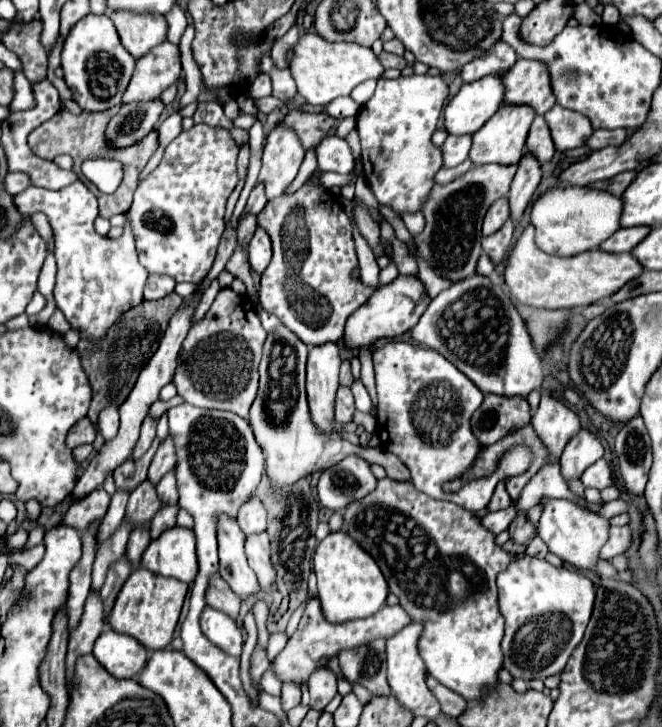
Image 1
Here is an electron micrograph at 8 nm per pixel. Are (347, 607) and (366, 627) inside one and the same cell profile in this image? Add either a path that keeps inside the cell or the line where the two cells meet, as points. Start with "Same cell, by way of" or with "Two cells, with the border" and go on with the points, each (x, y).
Two cells, with the border (317, 596), (323, 616), (333, 624), (342, 624), (351, 620), (368, 618), (386, 605)

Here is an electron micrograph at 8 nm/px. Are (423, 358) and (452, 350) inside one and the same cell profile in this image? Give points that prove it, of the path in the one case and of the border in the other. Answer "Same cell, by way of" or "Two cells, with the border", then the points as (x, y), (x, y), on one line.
Two cells, with the border (415, 343), (439, 352), (441, 356), (444, 356), (465, 374), (469, 380), (472, 380), (484, 395)

